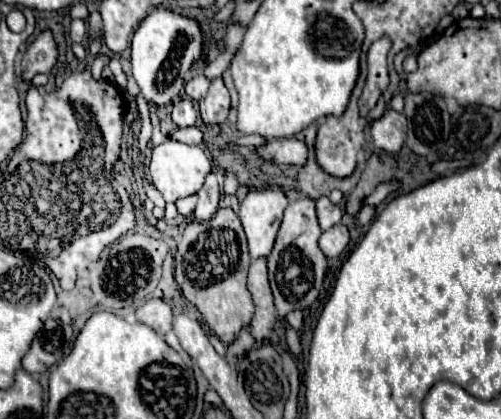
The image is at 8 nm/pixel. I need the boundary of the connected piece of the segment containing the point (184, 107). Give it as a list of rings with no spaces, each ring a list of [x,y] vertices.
[[[188,96],[178,98],[178,100],[174,102],[172,120],[176,122],[176,126],[178,126],[178,128],[194,126],[194,122],[196,122],[196,108],[194,108],[194,102],[192,102]]]

